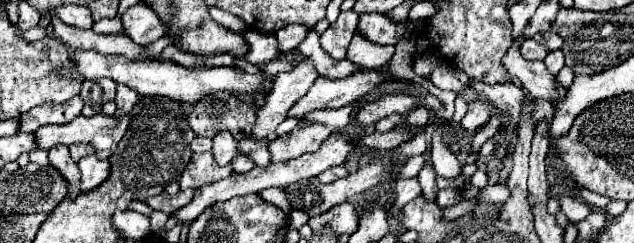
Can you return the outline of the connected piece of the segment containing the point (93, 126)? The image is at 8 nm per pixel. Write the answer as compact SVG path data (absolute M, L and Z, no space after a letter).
M140 100L134 110L130 110L130 114L126 116L106 116L106 114L96 114L94 118L84 118L84 116L78 116L74 118L72 122L68 124L60 124L60 126L42 126L34 132L36 140L38 140L38 146L42 146L44 150L50 150L58 144L64 144L64 146L72 146L76 142L84 142L84 144L94 144L94 150L96 150L96 156L102 158L102 160L108 160L110 154L116 150L118 142L122 140L122 136L126 134L128 126L130 126L130 118L134 118L140 110L144 108L144 102Z

